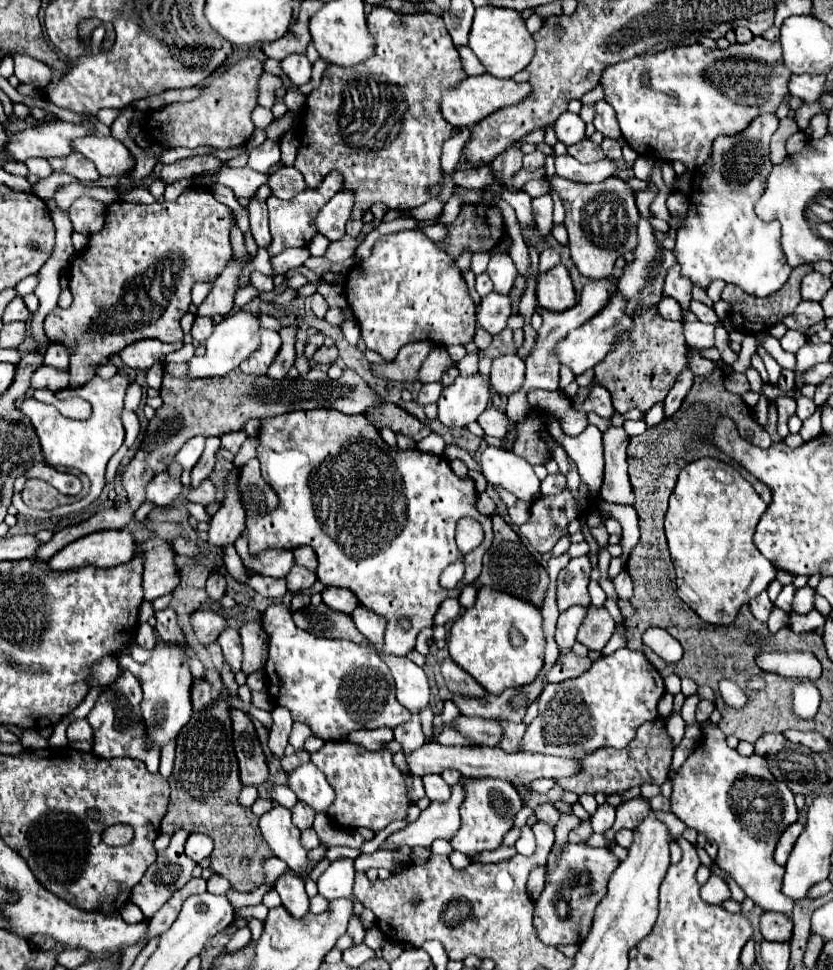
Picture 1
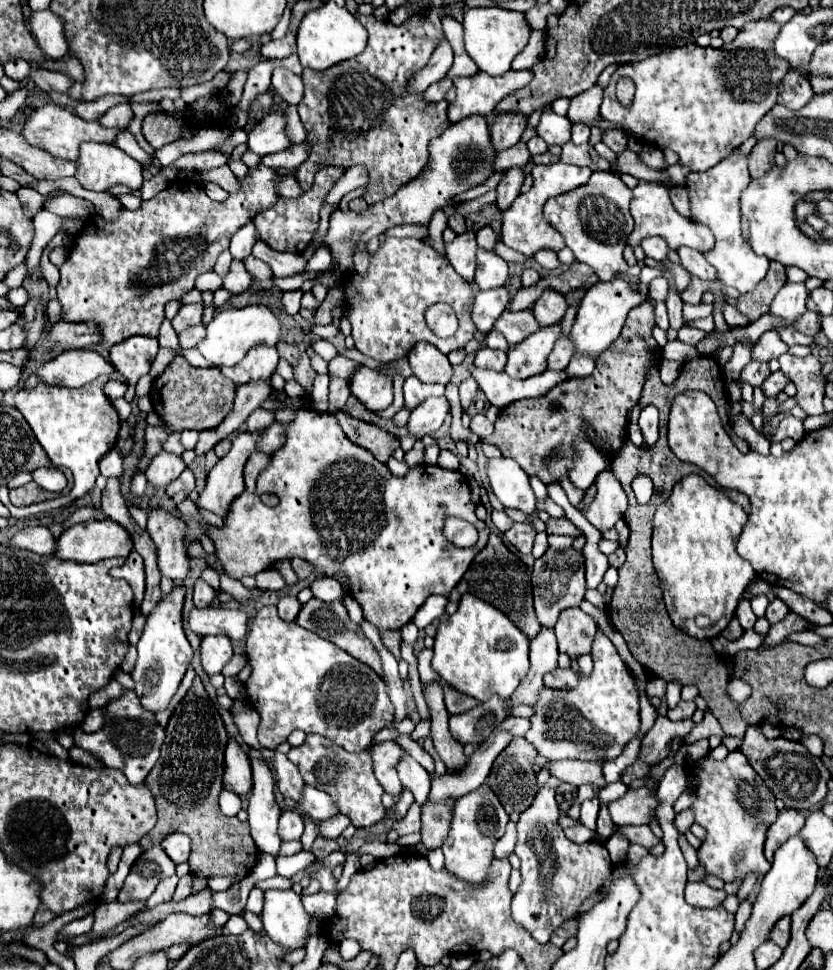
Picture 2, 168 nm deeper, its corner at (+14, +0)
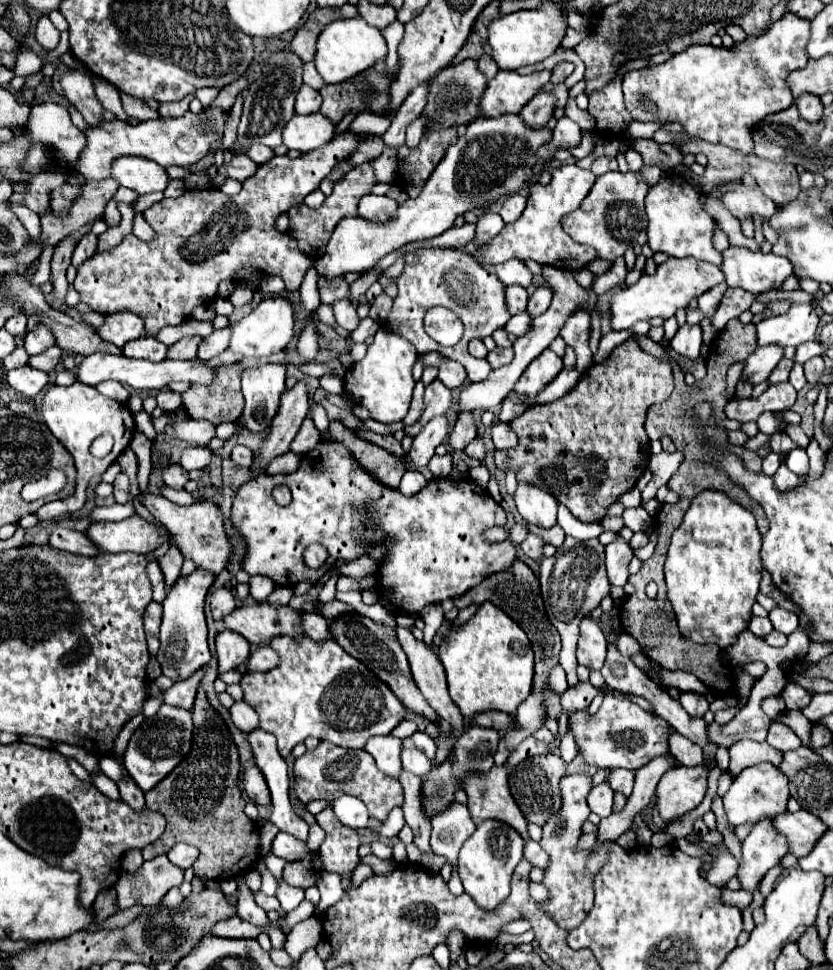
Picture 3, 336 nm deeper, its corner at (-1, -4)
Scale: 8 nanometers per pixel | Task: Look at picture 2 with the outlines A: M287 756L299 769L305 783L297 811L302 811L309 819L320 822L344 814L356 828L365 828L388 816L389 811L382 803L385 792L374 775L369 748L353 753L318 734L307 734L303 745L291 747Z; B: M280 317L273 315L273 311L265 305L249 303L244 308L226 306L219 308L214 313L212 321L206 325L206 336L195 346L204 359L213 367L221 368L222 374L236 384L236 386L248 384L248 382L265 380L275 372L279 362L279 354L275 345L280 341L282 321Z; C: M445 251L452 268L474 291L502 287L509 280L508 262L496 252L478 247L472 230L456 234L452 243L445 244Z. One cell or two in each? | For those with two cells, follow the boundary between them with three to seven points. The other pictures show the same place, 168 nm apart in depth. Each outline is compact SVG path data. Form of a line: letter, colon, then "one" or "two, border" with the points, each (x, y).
A: two, border (305, 785), (315, 786), (323, 790), (334, 803), (339, 813)
B: two, border (274, 346), (257, 343), (238, 362), (233, 365), (223, 365), (220, 367)
C: two, border (477, 246), (475, 250), (476, 265), (472, 281), (478, 288)

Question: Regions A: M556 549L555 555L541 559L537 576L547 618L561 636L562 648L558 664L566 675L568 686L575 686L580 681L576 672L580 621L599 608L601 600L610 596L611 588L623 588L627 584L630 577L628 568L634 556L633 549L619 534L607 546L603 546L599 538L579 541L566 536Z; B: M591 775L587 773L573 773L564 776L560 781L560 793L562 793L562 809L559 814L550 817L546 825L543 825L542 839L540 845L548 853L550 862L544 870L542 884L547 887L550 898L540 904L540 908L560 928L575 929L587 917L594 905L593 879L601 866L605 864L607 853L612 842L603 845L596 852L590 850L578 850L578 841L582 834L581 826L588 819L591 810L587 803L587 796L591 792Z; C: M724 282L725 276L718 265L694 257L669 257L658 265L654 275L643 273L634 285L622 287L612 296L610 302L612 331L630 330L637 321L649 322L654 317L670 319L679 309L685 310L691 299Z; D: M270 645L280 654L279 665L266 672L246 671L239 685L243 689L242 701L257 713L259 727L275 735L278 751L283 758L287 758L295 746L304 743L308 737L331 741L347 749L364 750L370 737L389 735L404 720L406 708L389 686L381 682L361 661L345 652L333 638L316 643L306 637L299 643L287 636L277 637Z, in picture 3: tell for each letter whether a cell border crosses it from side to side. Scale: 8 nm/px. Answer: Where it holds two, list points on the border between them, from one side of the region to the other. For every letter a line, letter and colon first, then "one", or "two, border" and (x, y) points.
A: two, border (606, 546), (604, 548), (605, 570), (607, 578), (613, 586)
B: one
C: one
D: one

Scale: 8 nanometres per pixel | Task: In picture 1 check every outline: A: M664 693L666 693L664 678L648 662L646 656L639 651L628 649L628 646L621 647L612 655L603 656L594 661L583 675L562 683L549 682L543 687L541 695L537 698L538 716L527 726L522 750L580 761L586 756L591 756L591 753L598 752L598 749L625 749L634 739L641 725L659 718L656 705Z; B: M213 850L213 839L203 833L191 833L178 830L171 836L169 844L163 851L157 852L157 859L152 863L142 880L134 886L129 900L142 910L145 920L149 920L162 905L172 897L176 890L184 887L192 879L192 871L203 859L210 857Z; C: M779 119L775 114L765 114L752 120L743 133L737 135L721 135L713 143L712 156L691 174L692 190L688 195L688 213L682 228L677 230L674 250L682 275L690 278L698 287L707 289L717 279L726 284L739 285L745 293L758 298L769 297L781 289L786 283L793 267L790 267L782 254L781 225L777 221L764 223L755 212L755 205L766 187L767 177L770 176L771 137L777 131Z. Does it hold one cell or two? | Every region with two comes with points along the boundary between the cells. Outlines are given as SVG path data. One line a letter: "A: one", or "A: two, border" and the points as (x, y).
A: one
B: two, border (189, 834), (184, 843), (184, 853), (197, 863)
C: one

